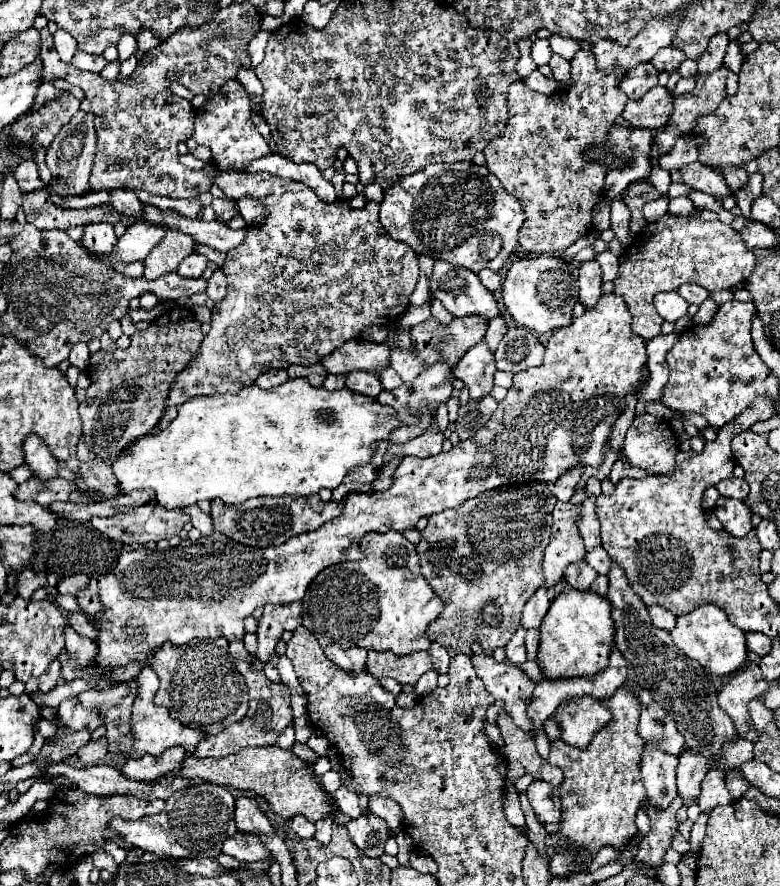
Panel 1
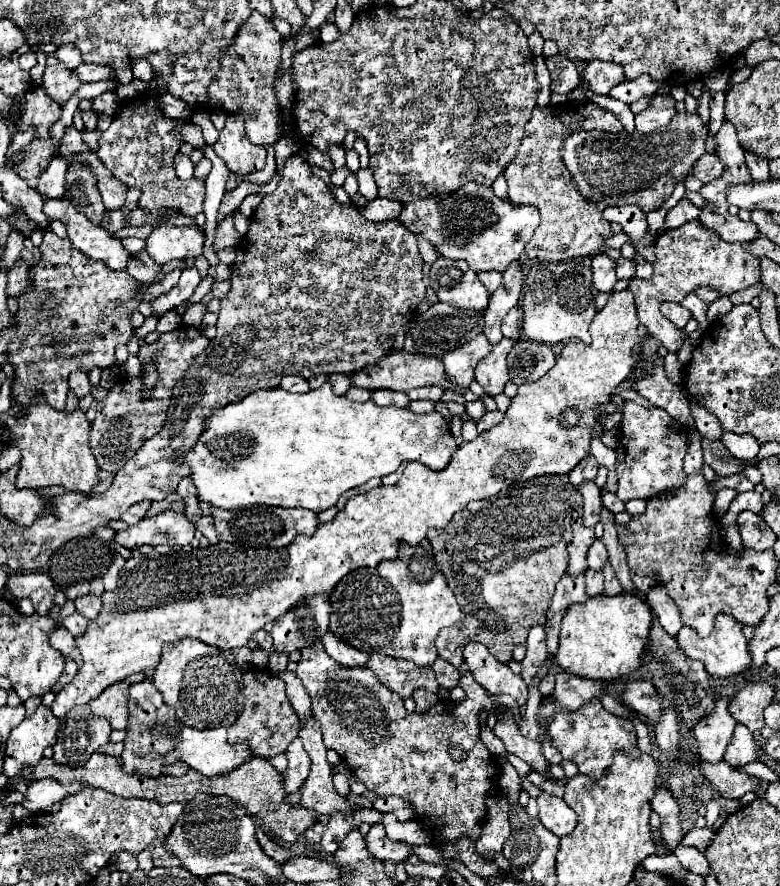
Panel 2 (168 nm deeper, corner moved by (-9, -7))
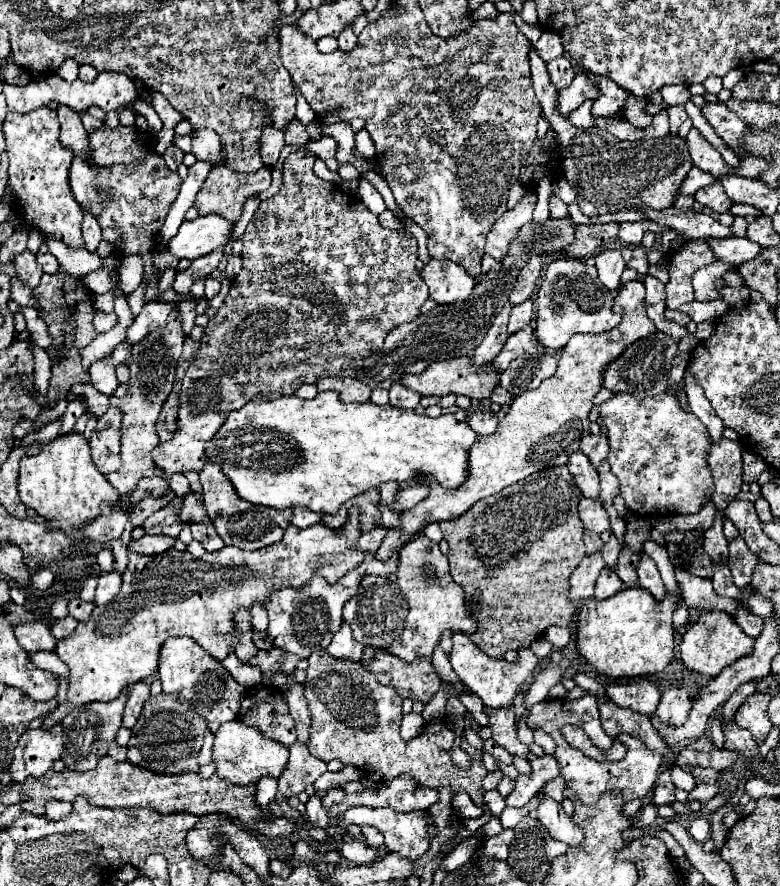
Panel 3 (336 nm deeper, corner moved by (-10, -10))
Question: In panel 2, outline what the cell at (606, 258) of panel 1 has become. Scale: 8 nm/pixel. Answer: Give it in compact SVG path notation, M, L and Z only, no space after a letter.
M621 257L617 261L617 279L631 279L631 277L635 277L635 261Z

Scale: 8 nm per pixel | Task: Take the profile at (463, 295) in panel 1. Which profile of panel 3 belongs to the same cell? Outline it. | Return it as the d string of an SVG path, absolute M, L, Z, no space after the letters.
M430 260L420 270L422 280L430 290L430 298L438 304L452 304L466 300L474 288L474 278L454 262Z

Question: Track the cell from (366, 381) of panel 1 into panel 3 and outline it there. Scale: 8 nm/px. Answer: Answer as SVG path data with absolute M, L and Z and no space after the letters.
M396 380L390 388L390 406L396 408L404 408L404 410L414 410L420 404L420 394L412 392L410 388L404 388L404 384L400 384L400 380Z

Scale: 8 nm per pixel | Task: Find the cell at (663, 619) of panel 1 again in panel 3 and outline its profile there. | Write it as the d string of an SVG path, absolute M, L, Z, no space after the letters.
M642 554L642 560L638 562L638 584L642 588L646 588L656 600L662 600L664 594L666 594L660 572L658 572L654 560L650 556L646 556L646 554Z

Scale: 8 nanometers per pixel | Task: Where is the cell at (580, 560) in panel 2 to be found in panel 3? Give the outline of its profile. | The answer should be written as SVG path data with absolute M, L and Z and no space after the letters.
M582 496L578 504L578 514L580 514L580 520L584 522L586 530L594 530L594 532L600 534L600 532L610 528L608 512L604 512L604 506L600 504L600 498Z

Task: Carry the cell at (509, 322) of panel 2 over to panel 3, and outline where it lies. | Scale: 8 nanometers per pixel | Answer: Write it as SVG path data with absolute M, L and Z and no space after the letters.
M528 298L524 304L512 308L510 322L508 322L508 332L514 334L514 332L518 332L520 328L524 328L526 324L530 324L530 322L532 322L532 312L534 312L534 304L532 304L530 298Z

